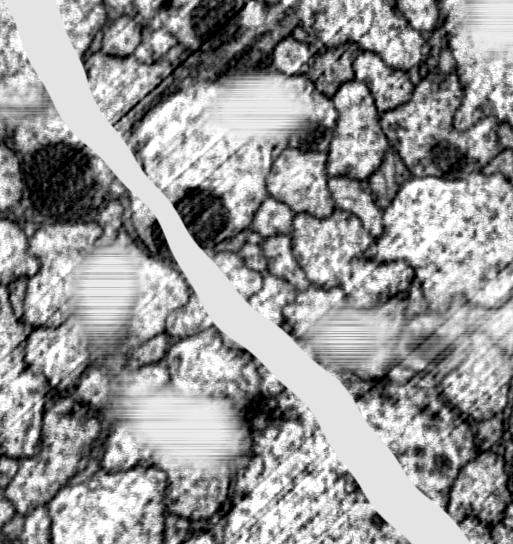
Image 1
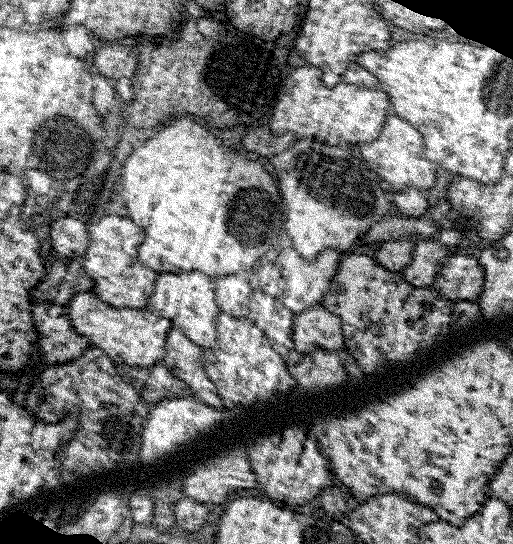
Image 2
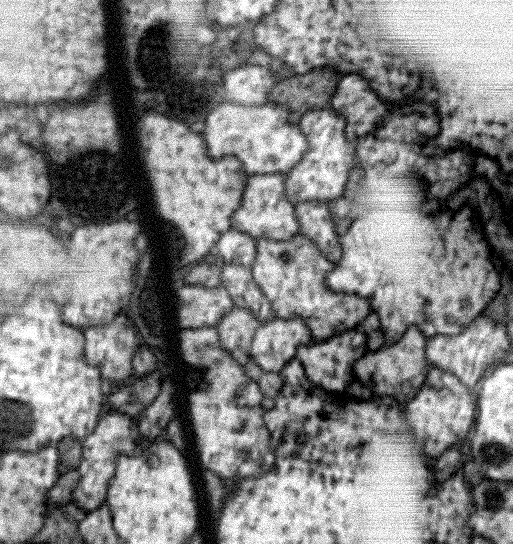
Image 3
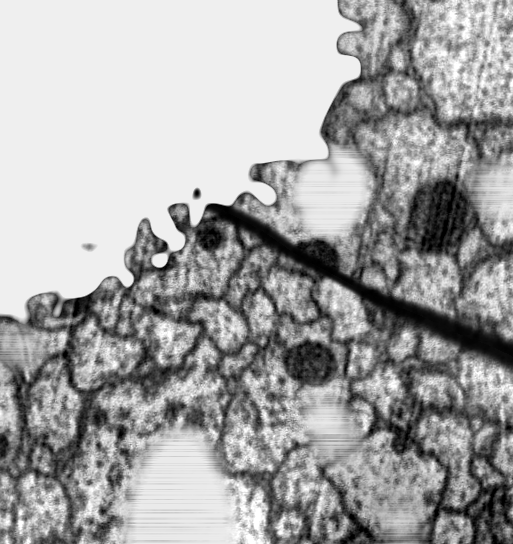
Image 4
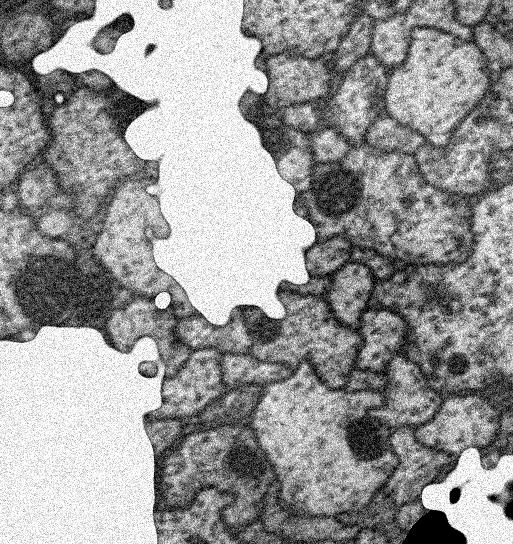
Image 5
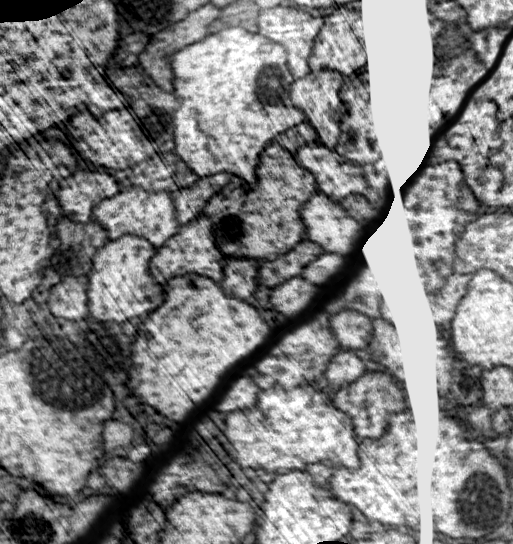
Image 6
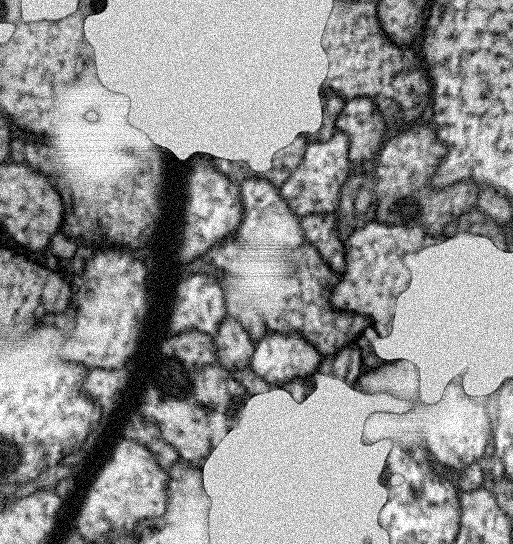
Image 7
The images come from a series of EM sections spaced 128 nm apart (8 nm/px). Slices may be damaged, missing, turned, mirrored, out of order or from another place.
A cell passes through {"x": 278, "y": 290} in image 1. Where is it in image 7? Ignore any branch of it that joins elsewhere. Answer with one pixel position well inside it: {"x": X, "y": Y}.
{"x": 233, "y": 346}

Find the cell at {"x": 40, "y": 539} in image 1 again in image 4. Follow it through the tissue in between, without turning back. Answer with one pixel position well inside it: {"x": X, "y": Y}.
{"x": 453, "y": 532}

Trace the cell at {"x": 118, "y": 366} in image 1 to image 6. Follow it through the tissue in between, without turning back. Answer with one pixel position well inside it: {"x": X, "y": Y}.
{"x": 353, "y": 331}

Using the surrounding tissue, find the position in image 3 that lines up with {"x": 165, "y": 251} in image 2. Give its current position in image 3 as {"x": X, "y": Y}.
{"x": 218, "y": 168}

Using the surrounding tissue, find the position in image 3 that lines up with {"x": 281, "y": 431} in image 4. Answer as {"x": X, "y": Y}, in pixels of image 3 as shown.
{"x": 214, "y": 447}

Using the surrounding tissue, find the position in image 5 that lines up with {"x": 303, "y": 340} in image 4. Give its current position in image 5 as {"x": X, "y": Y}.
{"x": 319, "y": 208}

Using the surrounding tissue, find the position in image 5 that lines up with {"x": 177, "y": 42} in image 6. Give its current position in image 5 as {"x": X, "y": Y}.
{"x": 313, "y": 522}

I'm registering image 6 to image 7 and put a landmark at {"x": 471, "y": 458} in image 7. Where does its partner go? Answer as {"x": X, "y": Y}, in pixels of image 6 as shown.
{"x": 435, "y": 11}

